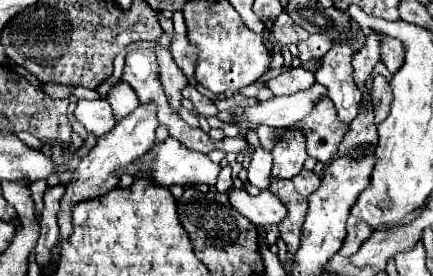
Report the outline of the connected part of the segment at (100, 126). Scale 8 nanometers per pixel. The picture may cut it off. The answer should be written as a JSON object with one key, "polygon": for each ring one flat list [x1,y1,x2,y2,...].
{"polygon":[[80,100,76,110,74,110,74,116,94,136,104,136,114,126,112,108,110,108,110,104,106,100,94,100,94,102]]}

